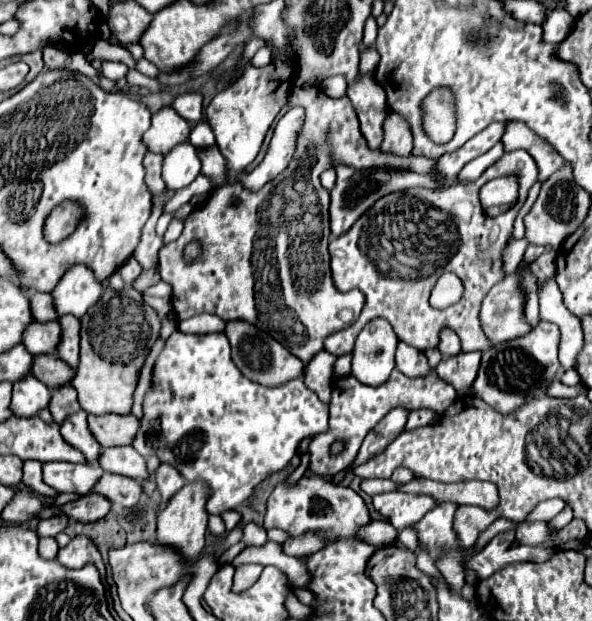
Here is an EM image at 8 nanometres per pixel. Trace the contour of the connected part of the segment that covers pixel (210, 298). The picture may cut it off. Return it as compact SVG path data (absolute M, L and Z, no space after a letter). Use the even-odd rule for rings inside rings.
M294 87L290 93L290 99L280 110L275 121L268 130L262 147L256 159L246 168L246 172L253 171L266 154L266 147L273 135L276 123L287 111L298 105L306 111L306 123L308 125L308 139L300 137L298 141L298 157L286 169L274 183L268 183L258 193L248 193L240 181L230 183L226 187L220 187L218 191L212 191L210 197L192 209L192 213L184 221L182 235L166 243L158 257L158 273L162 281L166 281L172 287L172 309L178 319L188 319L198 313L214 313L222 317L224 321L248 321L254 323L258 329L272 335L278 343L282 343L292 355L302 359L302 363L310 363L312 357L320 351L324 351L324 339L332 333L344 329L352 324L362 307L364 307L364 293L360 289L352 289L348 293L342 293L334 287L332 273L330 273L330 255L328 255L328 243L330 243L330 195L320 185L320 173L332 167L332 161L336 159L356 167L356 169L370 169L370 167L390 167L390 169L408 169L416 171L420 175L430 175L430 169L436 169L436 161L428 157L408 155L408 157L396 157L380 153L378 149L372 151L366 145L366 139L360 133L358 117L352 109L352 103L348 97L330 99L320 87ZM198 239L202 243L202 257L198 257L192 263L184 263L182 249L192 241Z

